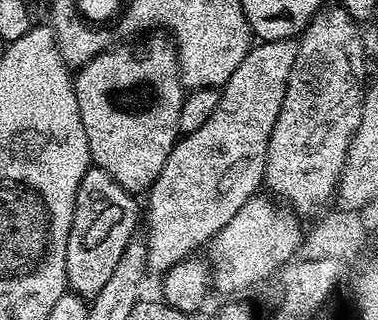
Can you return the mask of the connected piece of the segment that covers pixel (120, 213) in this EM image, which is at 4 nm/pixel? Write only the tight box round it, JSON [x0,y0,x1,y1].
[65,165,141,300]

